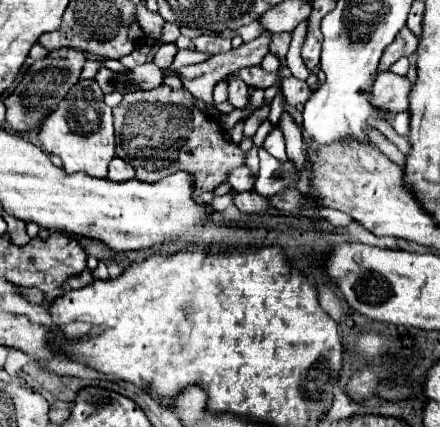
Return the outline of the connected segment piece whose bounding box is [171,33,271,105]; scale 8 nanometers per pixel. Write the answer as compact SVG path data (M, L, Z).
M261 33L257 39L243 43L237 49L231 49L227 53L211 55L207 61L197 65L187 65L181 69L171 71L181 79L183 87L195 97L205 101L207 105L213 105L213 87L223 81L227 75L237 73L243 67L261 65L263 57L269 53L269 33Z

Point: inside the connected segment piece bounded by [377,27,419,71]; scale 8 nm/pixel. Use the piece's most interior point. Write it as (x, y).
(405, 43)

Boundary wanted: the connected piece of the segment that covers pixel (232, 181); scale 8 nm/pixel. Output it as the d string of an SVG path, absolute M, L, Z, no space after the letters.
M241 165L229 173L227 183L231 185L231 191L243 193L243 191L249 191L253 187L253 175L245 165Z

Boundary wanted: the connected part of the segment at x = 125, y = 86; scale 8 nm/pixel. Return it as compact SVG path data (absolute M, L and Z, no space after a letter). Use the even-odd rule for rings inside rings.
M143 63L129 69L127 73L113 73L101 67L95 75L95 81L99 83L103 93L113 93L113 91L129 93L135 89L151 91L163 83L163 77L165 77L165 71L159 69L155 63Z

